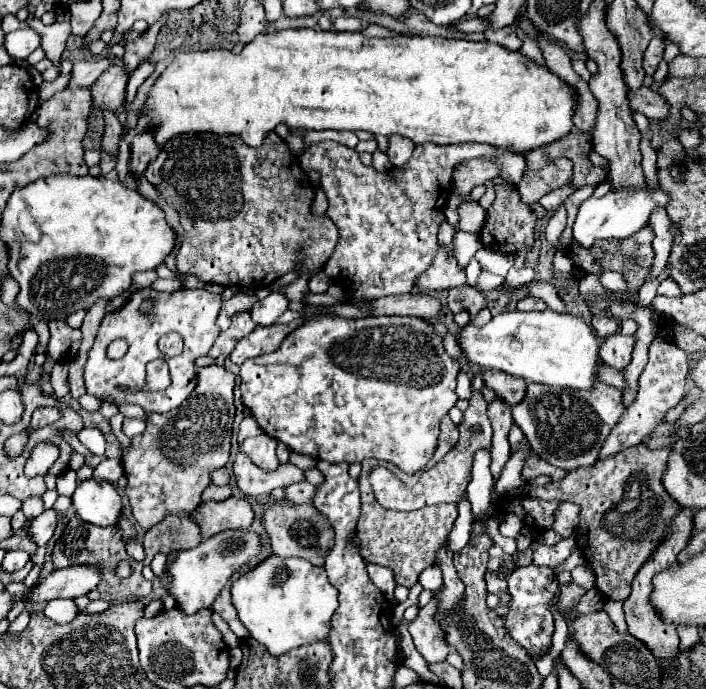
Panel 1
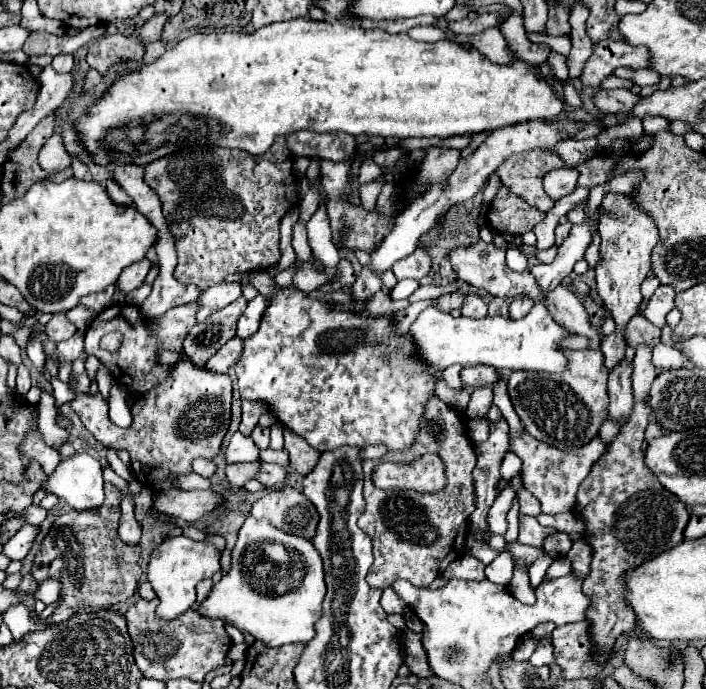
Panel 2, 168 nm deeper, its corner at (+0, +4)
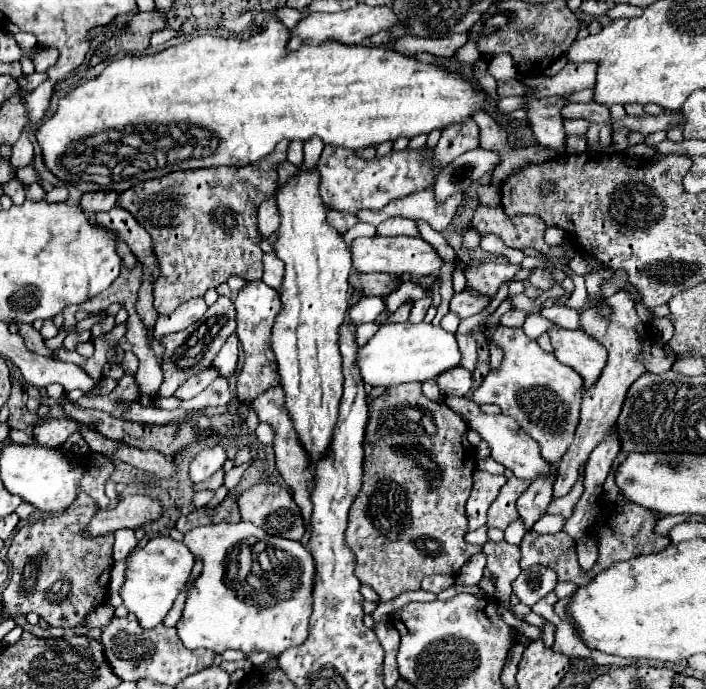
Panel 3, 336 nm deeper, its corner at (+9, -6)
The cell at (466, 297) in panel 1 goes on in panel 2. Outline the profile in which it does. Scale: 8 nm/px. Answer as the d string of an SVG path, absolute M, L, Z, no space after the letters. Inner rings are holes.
M467 294L465 304L461 308L461 314L469 316L469 318L485 318L487 316L487 304L479 296Z

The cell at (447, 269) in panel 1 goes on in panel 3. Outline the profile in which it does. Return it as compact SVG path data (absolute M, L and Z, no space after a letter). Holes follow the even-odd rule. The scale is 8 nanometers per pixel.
M352 272L350 282L354 288L362 288L366 296L386 296L400 288L400 276L382 272L372 272L372 274Z

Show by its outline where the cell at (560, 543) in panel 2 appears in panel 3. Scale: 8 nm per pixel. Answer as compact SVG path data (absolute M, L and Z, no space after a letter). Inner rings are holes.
M532 482L530 488L518 498L518 514L524 524L524 532L530 532L536 520L546 514L552 500L552 482Z

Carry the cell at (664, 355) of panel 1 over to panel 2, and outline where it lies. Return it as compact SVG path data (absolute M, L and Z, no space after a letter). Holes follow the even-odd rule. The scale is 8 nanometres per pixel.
M527 432L519 434L517 438L509 438L509 448L523 462L521 474L523 474L525 488L541 502L541 510L547 514L561 514L575 508L575 494L579 484L585 480L591 466L607 452L607 446L601 442L601 438L593 438L589 444L573 452L559 452L557 448L541 440L535 440Z

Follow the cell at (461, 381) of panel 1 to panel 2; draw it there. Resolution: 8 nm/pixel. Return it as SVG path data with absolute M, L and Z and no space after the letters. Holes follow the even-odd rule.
M449 366L449 368L445 368L445 370L439 374L439 378L441 378L449 388L459 390L459 388L463 388L463 384L461 384L461 380L459 380L459 370L461 370L461 366Z

